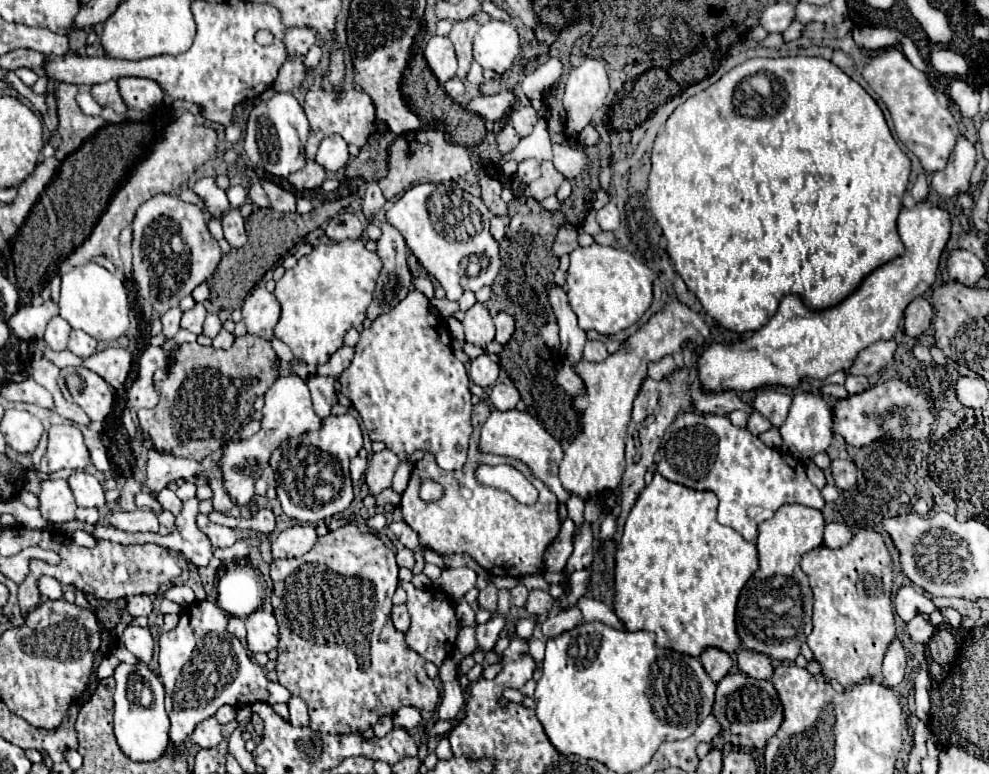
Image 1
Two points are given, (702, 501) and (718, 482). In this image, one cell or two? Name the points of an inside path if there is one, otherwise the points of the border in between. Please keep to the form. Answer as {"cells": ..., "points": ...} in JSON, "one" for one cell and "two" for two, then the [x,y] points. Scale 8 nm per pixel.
{"cells":"two","points":[[657,472],[662,474],[667,480],[690,486],[695,490],[712,490],[715,492],[718,498],[716,519],[722,525],[735,529],[743,538]]}

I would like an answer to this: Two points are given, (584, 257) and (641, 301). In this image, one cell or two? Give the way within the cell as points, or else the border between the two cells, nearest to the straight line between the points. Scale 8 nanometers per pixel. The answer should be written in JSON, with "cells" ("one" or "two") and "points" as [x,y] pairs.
{"cells":"one","points":[[609,282]]}

